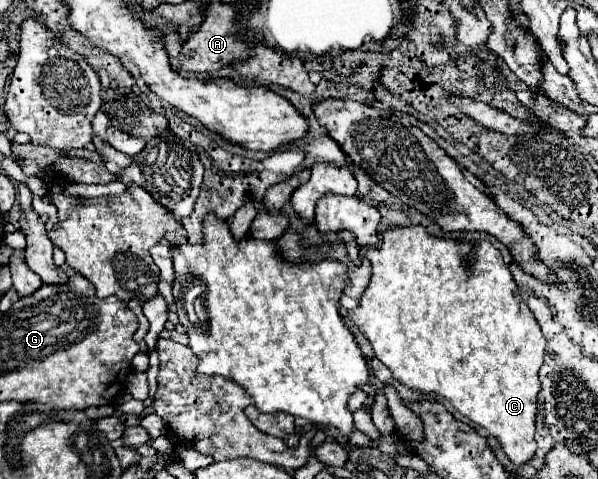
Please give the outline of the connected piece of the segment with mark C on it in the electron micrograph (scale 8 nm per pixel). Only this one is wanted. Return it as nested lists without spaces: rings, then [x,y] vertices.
[[[389,225],[383,231],[381,245],[369,247],[367,257],[373,265],[373,277],[371,277],[369,287],[361,295],[359,305],[349,311],[349,317],[367,335],[369,343],[373,345],[375,357],[383,365],[387,365],[393,371],[393,379],[401,381],[405,387],[427,393],[427,395],[437,395],[437,397],[449,399],[461,415],[469,417],[477,425],[485,427],[491,435],[495,435],[499,439],[503,451],[507,453],[507,457],[513,463],[527,463],[535,455],[535,439],[533,439],[533,435],[535,435],[535,411],[537,411],[537,393],[541,389],[537,373],[543,365],[545,339],[543,339],[543,333],[541,333],[539,323],[535,321],[531,309],[527,307],[527,303],[523,303],[523,299],[519,295],[519,287],[517,287],[509,267],[503,263],[499,249],[495,249],[493,243],[489,243],[489,241],[467,243],[467,241],[455,241],[455,239],[445,239],[445,237],[433,237],[427,233],[427,229],[423,225],[409,225],[409,227]]]

